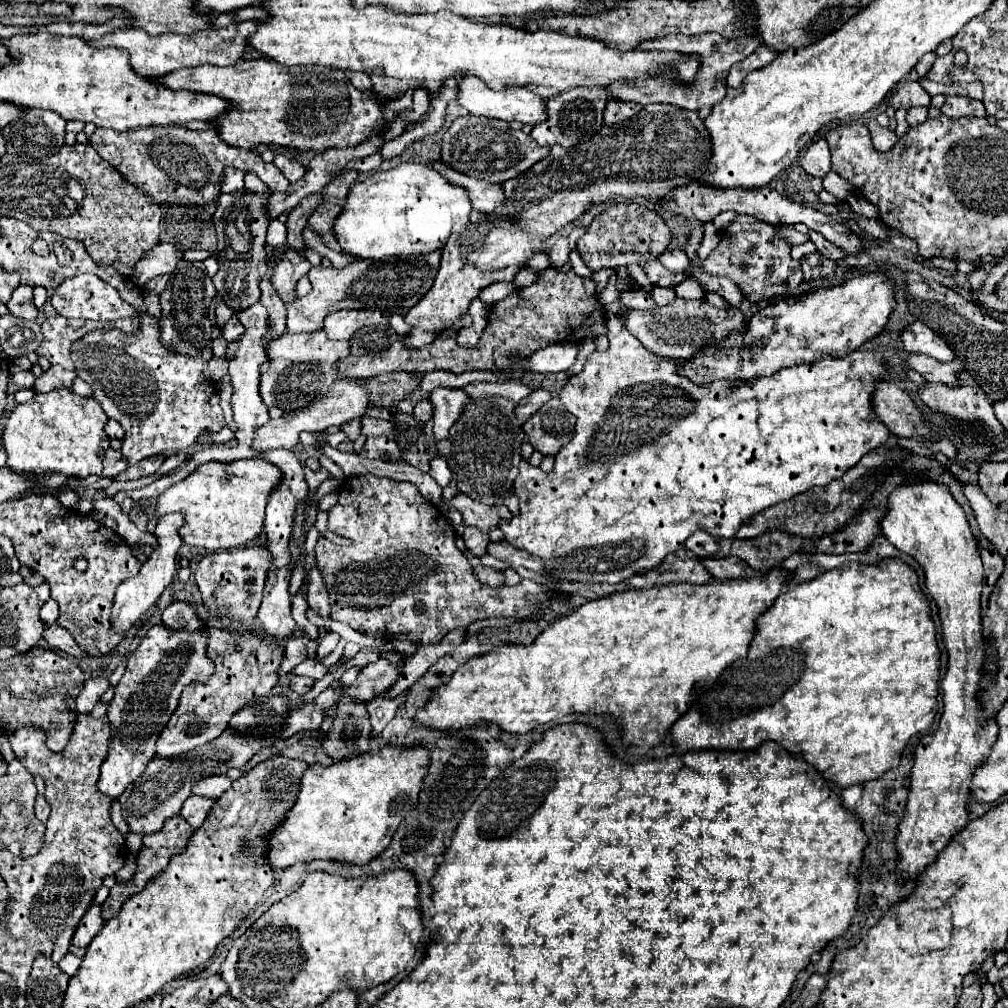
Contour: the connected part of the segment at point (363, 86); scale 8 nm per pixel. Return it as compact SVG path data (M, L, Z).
M343 70L349 82L361 91L373 90L373 84L370 76L364 72L355 72L350 70Z

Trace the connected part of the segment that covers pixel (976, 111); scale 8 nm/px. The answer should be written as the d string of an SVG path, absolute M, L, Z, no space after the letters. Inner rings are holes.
M946 97L946 103L940 109L946 117L966 117L966 115L974 115L974 117L986 117L986 109L984 103L978 99L970 99L970 97Z

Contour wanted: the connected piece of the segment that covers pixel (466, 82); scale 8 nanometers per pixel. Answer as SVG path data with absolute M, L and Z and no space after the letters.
M462 77L458 83L458 97L456 101L470 111L472 115L480 117L490 117L490 119L502 119L502 121L520 121L520 123L530 123L538 125L546 119L546 101L528 89L492 89L488 87L480 77Z

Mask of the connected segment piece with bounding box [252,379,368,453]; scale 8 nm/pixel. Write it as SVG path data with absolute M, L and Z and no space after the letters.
M338 379L334 383L334 391L326 395L326 399L320 401L312 401L308 407L298 409L298 411L290 411L284 413L280 419L270 419L266 425L258 427L254 431L254 441L252 441L252 449L258 453L270 451L270 449L294 449L300 443L300 433L302 431L310 431L310 433L320 433L326 427L332 425L344 425L346 421L354 419L354 417L362 417L366 413L368 407L368 395L366 395L366 383L358 385L358 383L350 383L346 379Z

